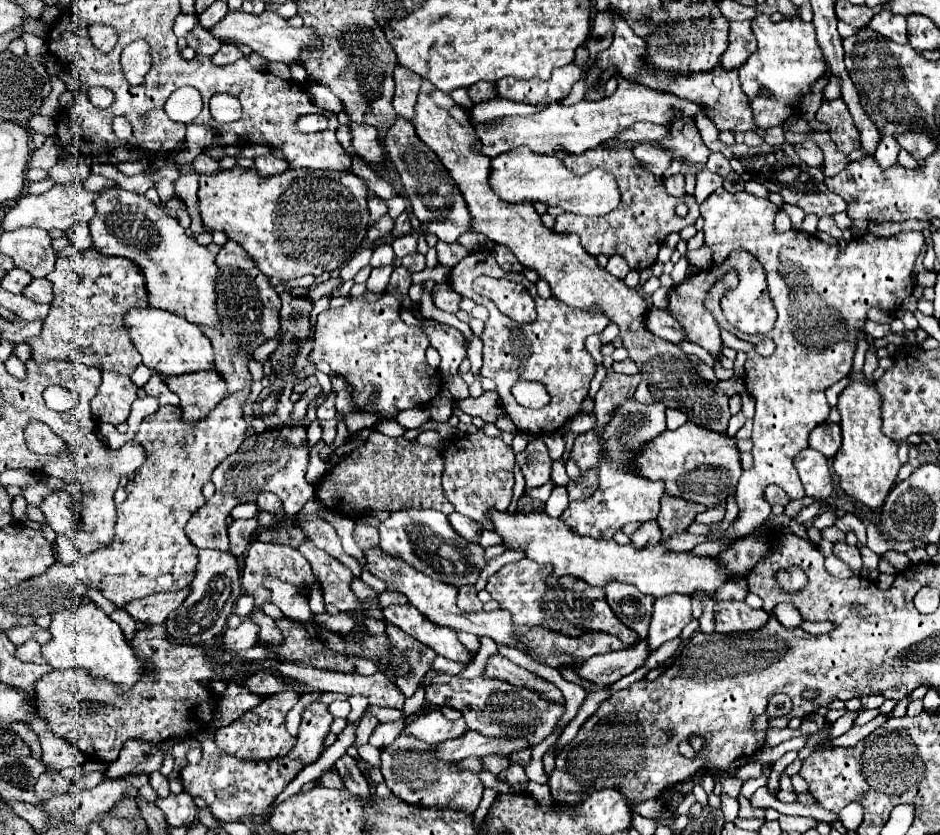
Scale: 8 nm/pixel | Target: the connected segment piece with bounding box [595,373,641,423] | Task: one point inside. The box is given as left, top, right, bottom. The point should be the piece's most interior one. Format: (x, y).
(616, 387)

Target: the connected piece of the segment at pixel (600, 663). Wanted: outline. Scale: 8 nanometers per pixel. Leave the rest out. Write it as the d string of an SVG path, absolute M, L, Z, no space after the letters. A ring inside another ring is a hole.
M639 639L637 643L629 645L627 649L595 655L595 657L587 659L585 665L577 673L593 683L611 685L617 679L621 679L623 675L629 675L629 673L637 671L639 667L643 667L651 653L653 651L649 647L649 639Z

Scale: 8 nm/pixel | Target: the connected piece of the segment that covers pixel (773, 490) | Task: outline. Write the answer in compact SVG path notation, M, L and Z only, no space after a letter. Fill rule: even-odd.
M769 485L767 489L765 489L765 499L773 505L773 503L779 503L779 505L787 505L791 499L789 499L789 495L779 487L779 485Z

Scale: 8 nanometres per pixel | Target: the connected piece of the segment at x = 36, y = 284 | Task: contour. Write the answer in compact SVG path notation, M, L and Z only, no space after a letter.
M33 279L25 289L23 295L35 303L51 303L53 301L53 287L49 279Z

